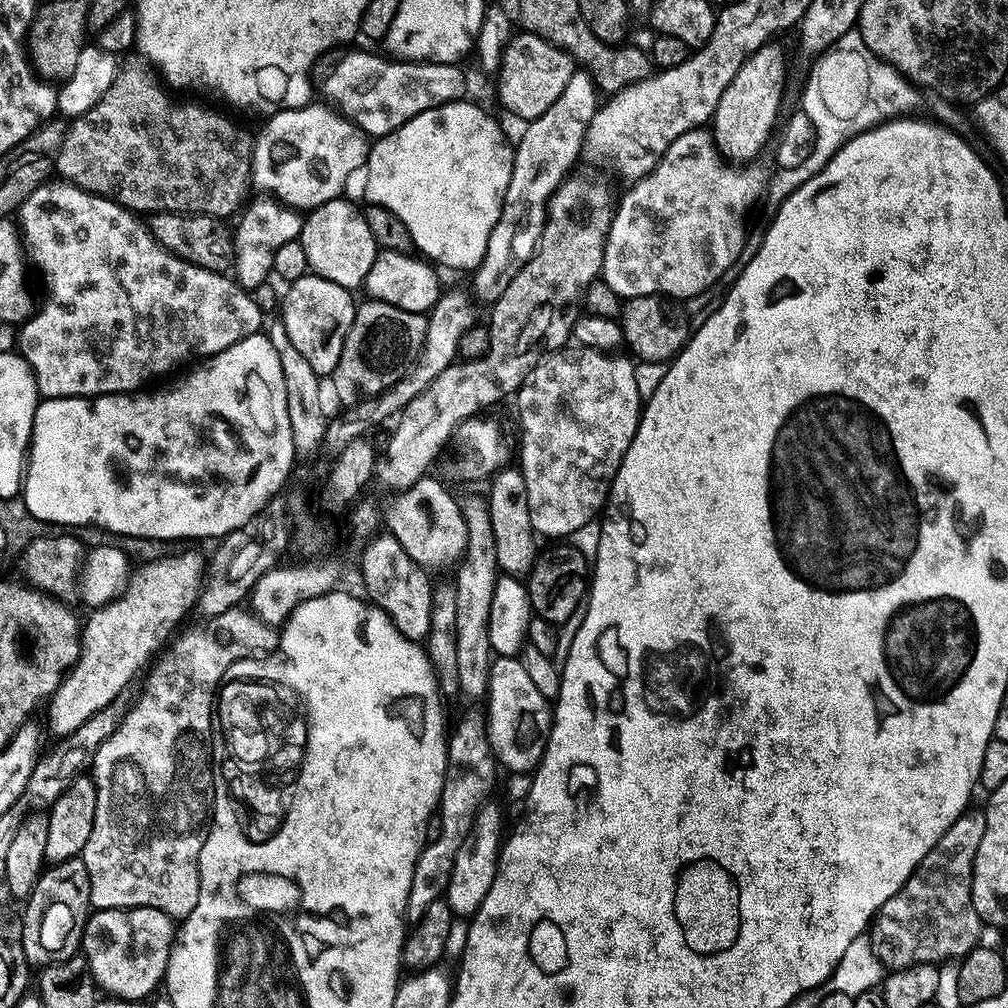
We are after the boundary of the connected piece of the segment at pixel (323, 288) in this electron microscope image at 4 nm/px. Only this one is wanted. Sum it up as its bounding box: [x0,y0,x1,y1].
[282,274,357,378]

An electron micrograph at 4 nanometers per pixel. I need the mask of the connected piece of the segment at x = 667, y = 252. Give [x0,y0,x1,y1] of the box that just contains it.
[602,127,769,302]

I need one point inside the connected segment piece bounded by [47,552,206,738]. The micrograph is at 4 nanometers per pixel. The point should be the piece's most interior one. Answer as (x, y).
(120, 637)

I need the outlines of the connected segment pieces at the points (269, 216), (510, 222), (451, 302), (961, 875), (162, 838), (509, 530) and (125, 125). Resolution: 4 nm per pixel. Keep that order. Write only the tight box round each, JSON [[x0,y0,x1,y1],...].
[[232,198,302,290],[471,70,598,302],[323,291,478,458],[870,810,986,969],[82,606,278,918],[486,466,538,578],[54,64,253,218]]

